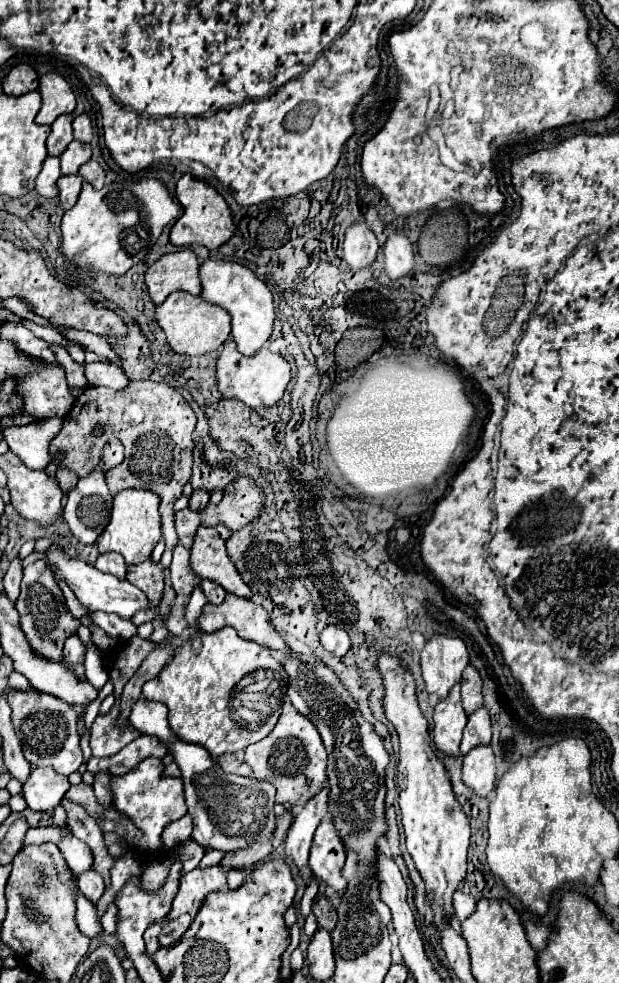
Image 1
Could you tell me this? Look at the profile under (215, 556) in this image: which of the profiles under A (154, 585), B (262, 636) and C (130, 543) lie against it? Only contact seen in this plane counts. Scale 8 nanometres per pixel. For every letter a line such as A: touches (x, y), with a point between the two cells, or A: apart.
A: apart
B: touches (239, 595)
C: apart

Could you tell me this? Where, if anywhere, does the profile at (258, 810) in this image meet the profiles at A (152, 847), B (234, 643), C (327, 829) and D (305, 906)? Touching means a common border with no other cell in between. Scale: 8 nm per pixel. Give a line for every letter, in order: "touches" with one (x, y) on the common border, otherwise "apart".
A: touches (184, 796)
B: touches (174, 732)
C: apart
D: apart

